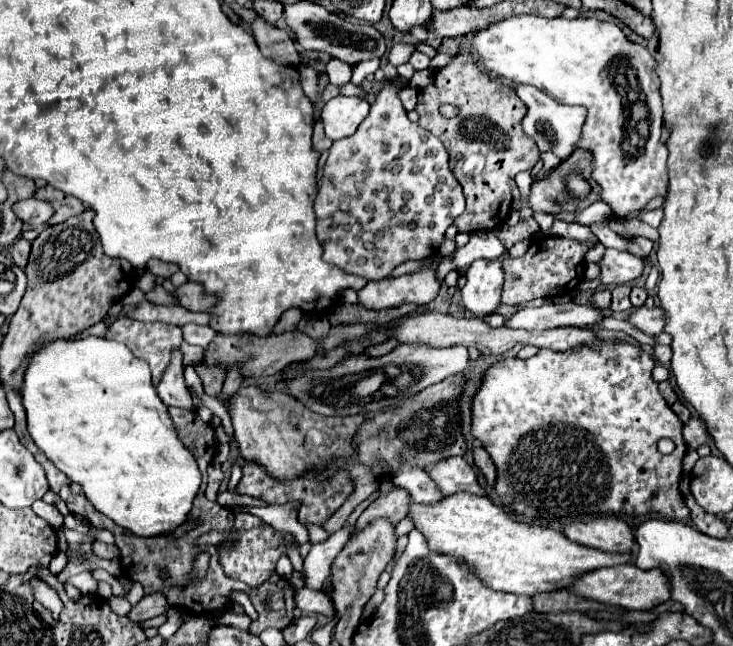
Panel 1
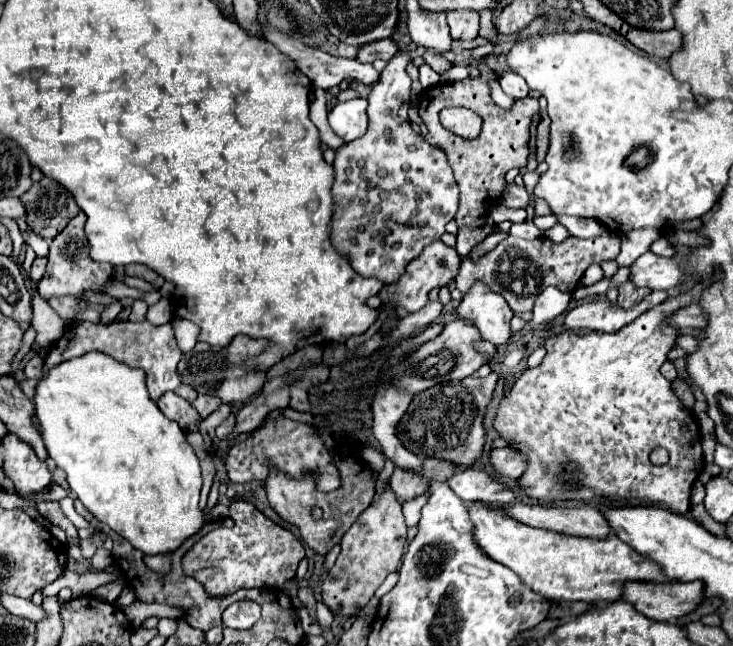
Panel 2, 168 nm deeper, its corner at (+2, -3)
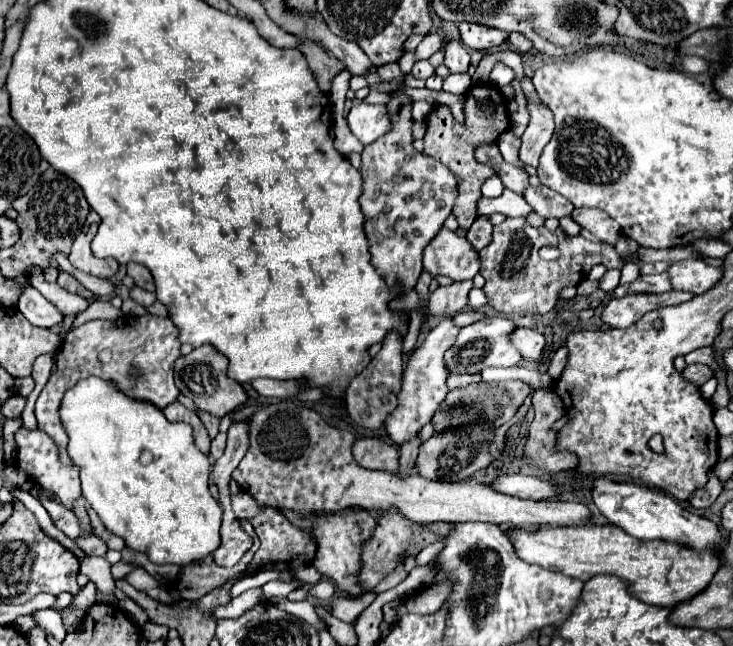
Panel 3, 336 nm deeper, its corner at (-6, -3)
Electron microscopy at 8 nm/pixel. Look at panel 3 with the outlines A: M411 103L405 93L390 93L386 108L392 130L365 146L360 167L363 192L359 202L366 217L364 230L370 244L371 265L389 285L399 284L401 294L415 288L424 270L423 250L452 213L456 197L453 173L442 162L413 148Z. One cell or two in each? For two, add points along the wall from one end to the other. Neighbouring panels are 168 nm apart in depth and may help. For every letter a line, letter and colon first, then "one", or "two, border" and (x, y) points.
A: one

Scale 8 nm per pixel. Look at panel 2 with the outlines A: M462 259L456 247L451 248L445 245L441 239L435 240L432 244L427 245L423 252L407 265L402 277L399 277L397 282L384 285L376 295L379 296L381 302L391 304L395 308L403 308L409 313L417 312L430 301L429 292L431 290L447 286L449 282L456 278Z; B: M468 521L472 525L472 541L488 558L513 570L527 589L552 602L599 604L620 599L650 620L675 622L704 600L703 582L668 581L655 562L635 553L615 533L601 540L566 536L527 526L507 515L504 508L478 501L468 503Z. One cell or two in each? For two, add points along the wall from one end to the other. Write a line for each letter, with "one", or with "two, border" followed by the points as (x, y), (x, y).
A: one
B: two, border (667, 581), (628, 579), (621, 587), (620, 599)

